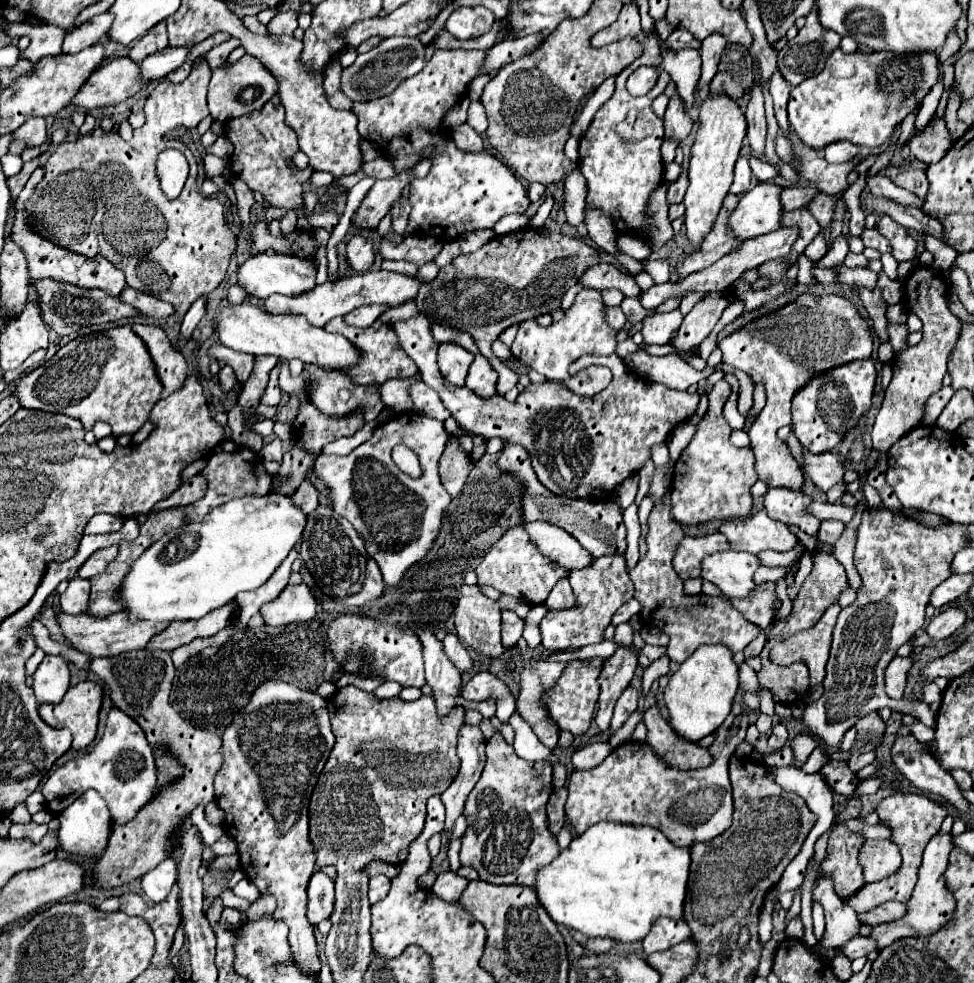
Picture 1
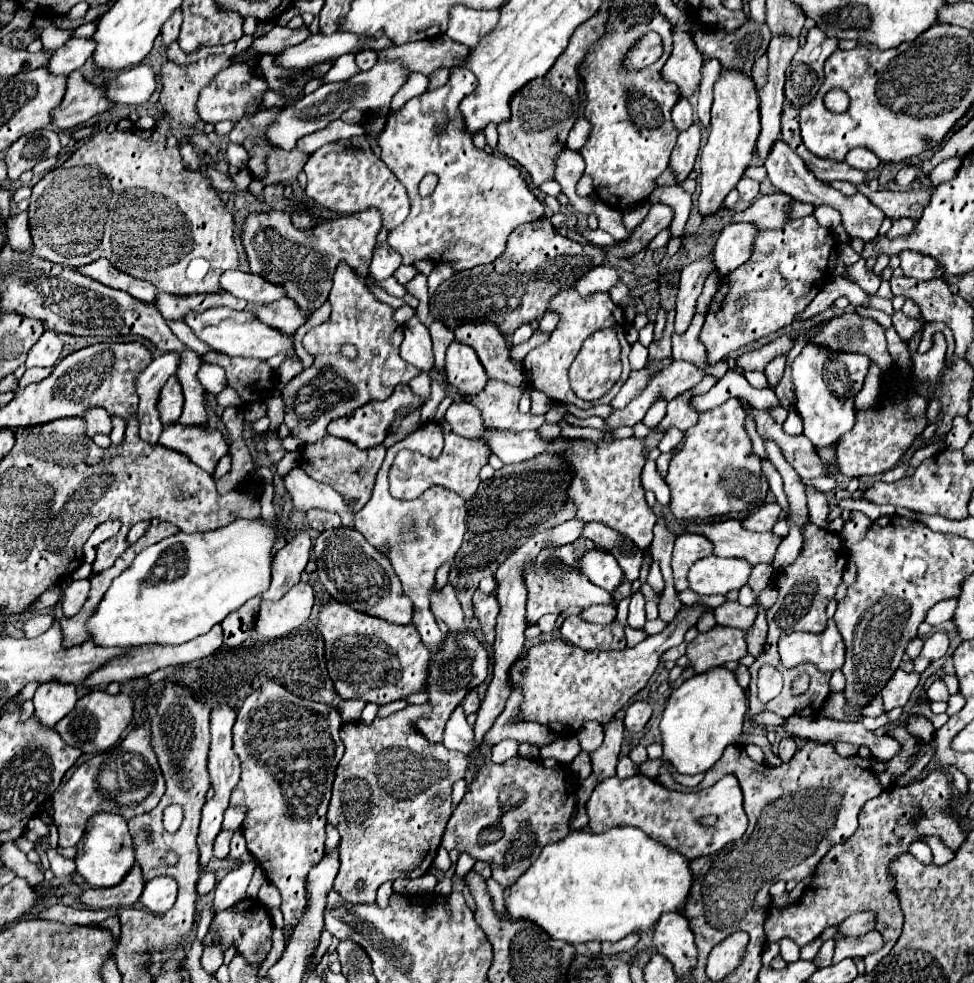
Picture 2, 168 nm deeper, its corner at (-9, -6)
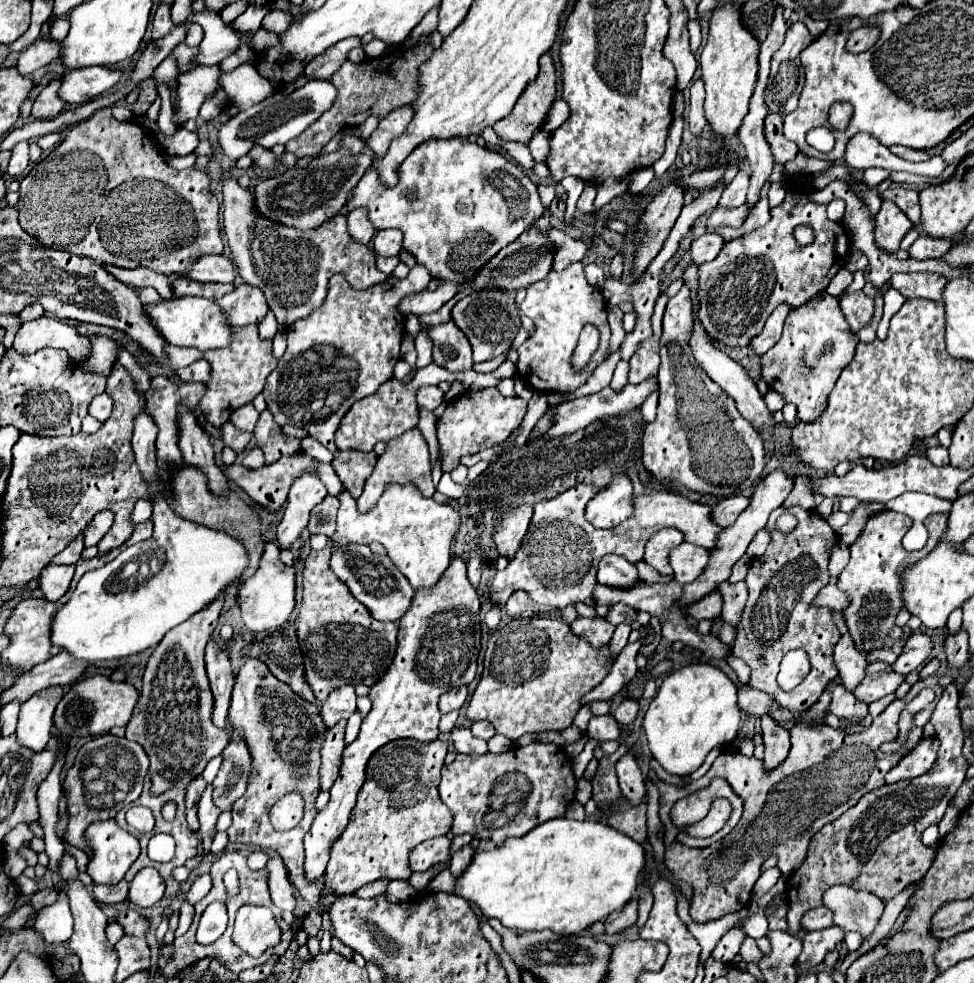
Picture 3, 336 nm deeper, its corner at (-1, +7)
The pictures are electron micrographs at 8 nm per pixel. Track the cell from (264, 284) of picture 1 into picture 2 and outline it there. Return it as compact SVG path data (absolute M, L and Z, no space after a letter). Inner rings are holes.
M241 270L223 272L221 290L253 304L265 304L269 300L279 300L285 296L285 292L281 292L281 288L275 288L275 284L265 284L261 276L253 276L251 272Z

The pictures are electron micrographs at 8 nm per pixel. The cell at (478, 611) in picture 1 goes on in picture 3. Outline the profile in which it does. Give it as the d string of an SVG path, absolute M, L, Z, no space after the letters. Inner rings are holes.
M577 485L557 495L555 499L535 505L529 533L525 535L513 563L495 573L489 593L491 605L503 607L517 589L523 589L529 591L531 599L539 605L567 607L575 603L585 603L593 607L593 585L597 583L597 565L603 555L615 553L631 563L637 563L643 559L643 549L651 535L665 527L675 527L683 531L685 541L705 549L713 549L717 543L717 535L721 535L721 527L713 523L711 505L693 503L679 493L657 489L647 489L639 497L633 495L635 513L623 523L623 527L613 527L605 531L595 529L591 523L585 521L583 511L587 501L595 497L597 491L599 489L591 485Z

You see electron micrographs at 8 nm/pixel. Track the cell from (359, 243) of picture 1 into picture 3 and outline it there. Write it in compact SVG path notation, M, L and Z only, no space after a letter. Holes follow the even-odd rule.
M397 229L377 231L375 239L373 239L373 251L381 257L397 255L401 251L401 241L403 241L403 235Z

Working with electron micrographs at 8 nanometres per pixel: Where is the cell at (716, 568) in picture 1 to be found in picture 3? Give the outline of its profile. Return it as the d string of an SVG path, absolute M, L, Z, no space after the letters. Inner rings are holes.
M681 543L679 547L675 547L669 555L669 563L675 571L675 581L679 581L681 585L695 581L709 565L709 555L709 549L691 543Z

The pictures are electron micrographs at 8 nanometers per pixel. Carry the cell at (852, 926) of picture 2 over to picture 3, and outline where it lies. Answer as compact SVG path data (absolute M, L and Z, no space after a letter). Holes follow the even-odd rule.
M825 905L817 907L817 909L811 909L805 913L805 917L801 919L801 925L803 929L807 931L817 931L817 929L827 929L833 925L833 911L827 909Z

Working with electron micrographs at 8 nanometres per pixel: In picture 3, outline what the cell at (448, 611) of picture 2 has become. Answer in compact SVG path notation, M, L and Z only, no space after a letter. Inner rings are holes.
M389 485L379 503L367 513L357 511L355 499L349 495L349 491L341 491L339 501L341 507L337 513L337 531L333 535L335 543L381 543L387 549L389 559L409 579L415 591L431 587L437 583L437 579L441 579L445 567L449 567L449 543L459 529L461 513L453 511L449 505L437 503L435 499L423 497L413 485Z

